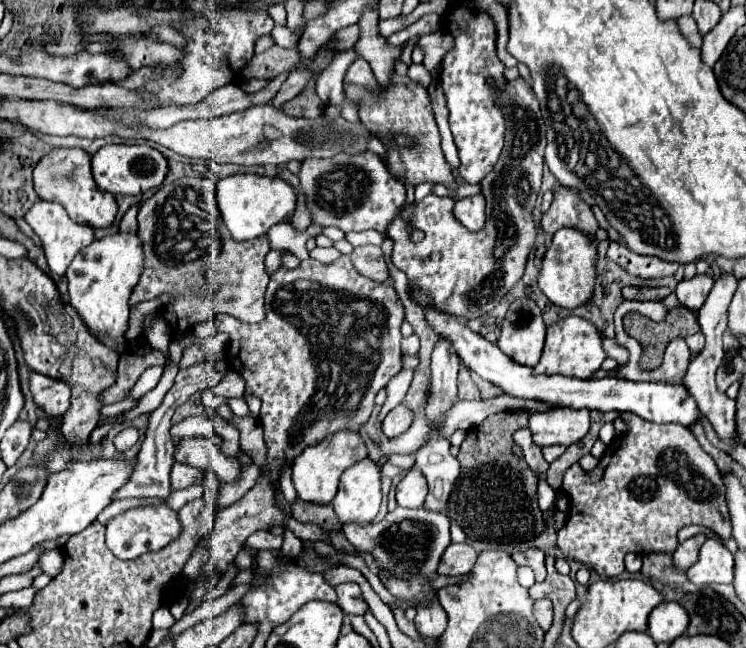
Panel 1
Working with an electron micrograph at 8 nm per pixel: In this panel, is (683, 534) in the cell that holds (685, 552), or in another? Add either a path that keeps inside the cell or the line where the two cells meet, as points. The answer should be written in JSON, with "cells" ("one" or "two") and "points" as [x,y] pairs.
{"cells":"two","points":[[679,544],[686,541],[686,539],[690,539],[690,537],[694,537],[694,535],[698,535],[698,533],[704,533],[707,536],[707,538]]}

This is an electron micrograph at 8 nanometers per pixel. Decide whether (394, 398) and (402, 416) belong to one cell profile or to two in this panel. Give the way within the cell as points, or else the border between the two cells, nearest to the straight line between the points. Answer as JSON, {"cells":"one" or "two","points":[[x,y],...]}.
{"cells":"two","points":[[383,434],[382,421],[384,421],[384,417],[394,407],[401,404]]}

